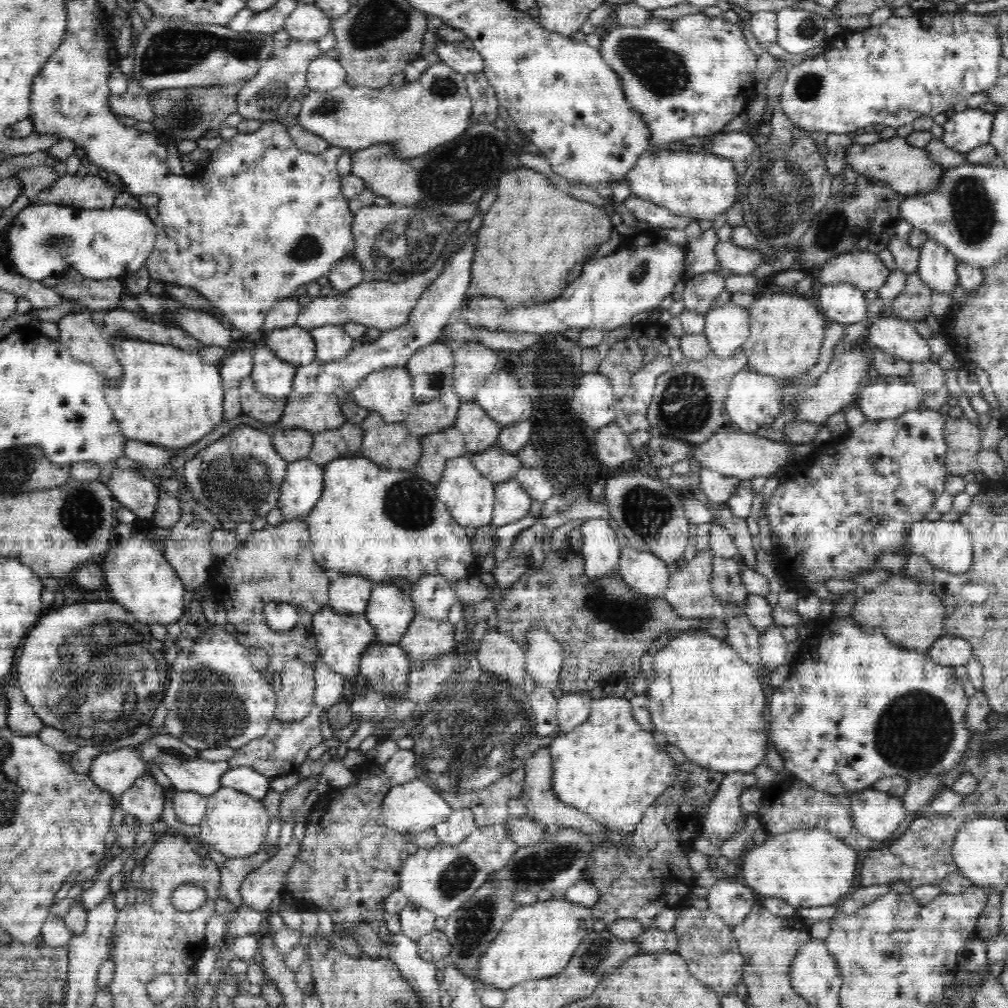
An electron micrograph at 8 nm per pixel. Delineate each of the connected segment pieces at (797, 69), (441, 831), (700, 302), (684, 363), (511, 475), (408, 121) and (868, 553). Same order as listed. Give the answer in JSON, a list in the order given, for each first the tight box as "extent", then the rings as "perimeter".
[{"extent":[780,11,1002,134],"perimeter":[[[934,11],[916,12],[910,18],[901,18],[900,16],[890,16],[884,24],[880,26],[866,27],[862,32],[857,30],[840,31],[832,37],[832,44],[824,49],[824,52],[814,57],[803,60],[800,64],[790,65],[786,80],[782,84],[780,103],[784,113],[792,119],[794,126],[800,127],[805,131],[846,134],[849,132],[859,132],[870,126],[870,124],[884,124],[885,128],[900,128],[906,124],[912,124],[920,116],[936,116],[946,110],[953,108],[958,102],[968,100],[970,96],[984,92],[996,84],[996,80],[1001,74],[998,71],[998,60],[1002,58],[1002,39],[998,37],[999,20],[994,13],[991,14],[971,14],[970,12],[948,12],[946,14],[936,14]]]},{"extent":[435,808,475,846],"perimeter":[[[467,808],[453,810],[444,822],[435,825],[435,832],[441,843],[454,846],[464,842],[475,829],[475,818]]]},{"extent":[683,272,725,313],"perimeter":[[[705,272],[687,279],[683,291],[684,310],[706,313],[710,310],[721,292],[725,290],[725,276]]]},{"extent":[647,349,747,444],"perimeter":[[[742,349],[728,359],[719,358],[713,352],[701,360],[683,359],[656,382],[655,394],[647,410],[651,433],[702,444],[720,430],[729,428],[731,421],[725,409],[727,393],[732,376],[744,368],[747,368],[747,355]]]},{"extent":[468,446,523,484],"perimeter":[[[497,446],[476,454],[470,452],[468,457],[472,459],[472,464],[495,484],[514,479],[518,470],[523,467],[516,454],[506,452]]]},{"extent":[295,61,472,160],"perimeter":[[[440,61],[438,64],[430,65],[418,80],[413,83],[405,82],[396,88],[390,83],[374,89],[360,85],[348,85],[344,82],[331,91],[311,90],[299,100],[295,114],[304,129],[322,136],[331,143],[331,146],[353,153],[372,145],[389,144],[394,146],[394,153],[398,159],[410,160],[426,155],[440,144],[446,144],[462,136],[470,126],[472,108],[472,99],[467,91],[465,75]]]},{"extent":[760,405,949,596],"perimeter":[[[922,405],[894,420],[867,420],[850,430],[841,443],[830,444],[828,448],[822,446],[822,460],[818,460],[806,476],[792,478],[778,486],[765,512],[761,510],[760,514],[768,517],[773,542],[771,552],[783,586],[796,590],[799,596],[806,596],[816,583],[825,586],[829,578],[853,580],[856,573],[875,567],[879,553],[894,553],[908,541],[912,524],[924,519],[937,496],[945,492],[949,476],[945,461],[946,419],[937,410]]]}]

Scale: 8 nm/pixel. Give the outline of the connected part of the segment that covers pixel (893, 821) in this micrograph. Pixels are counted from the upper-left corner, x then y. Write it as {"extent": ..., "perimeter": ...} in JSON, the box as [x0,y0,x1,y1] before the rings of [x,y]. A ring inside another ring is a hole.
{"extent":[850,788,908,846],"perimeter":[[[872,788],[851,793],[850,808],[854,828],[875,846],[890,842],[908,817],[901,797]]]}

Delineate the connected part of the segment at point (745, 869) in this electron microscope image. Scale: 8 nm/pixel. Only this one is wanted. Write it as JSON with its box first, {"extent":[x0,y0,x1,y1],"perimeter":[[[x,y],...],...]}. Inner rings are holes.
{"extent":[741,828,858,908],"perimeter":[[[804,828],[772,835],[763,844],[746,851],[741,868],[744,882],[759,899],[783,899],[799,908],[837,906],[852,893],[858,851],[822,828]]]}

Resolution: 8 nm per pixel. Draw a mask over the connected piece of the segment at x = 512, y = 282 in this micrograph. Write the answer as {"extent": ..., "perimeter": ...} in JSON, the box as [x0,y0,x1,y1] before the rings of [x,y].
{"extent":[464,168,615,307],"perimeter":[[[518,168],[513,171],[508,171],[499,178],[496,185],[496,200],[494,200],[494,204],[492,204],[486,214],[484,214],[482,224],[476,232],[480,242],[478,242],[478,246],[476,246],[476,254],[474,254],[474,260],[472,260],[471,282],[464,299],[470,300],[475,296],[500,296],[504,302],[508,302],[506,307],[517,304],[542,304],[554,300],[556,297],[559,297],[567,287],[568,273],[576,266],[576,262],[590,260],[598,248],[600,248],[604,242],[610,240],[610,234],[612,234],[615,226],[612,225],[610,217],[608,217],[608,214],[606,214],[601,207],[567,195],[565,188],[558,188],[546,175],[530,168]]]}

